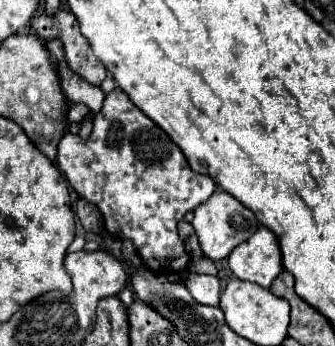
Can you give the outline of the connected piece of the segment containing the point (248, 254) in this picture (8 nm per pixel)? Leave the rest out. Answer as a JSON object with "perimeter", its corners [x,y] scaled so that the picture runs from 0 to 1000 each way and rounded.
{"perimeter":[[[779,653],[743,694],[684,734],[684,775],[713,809],[803,832],[845,780],[839,723],[815,671]]]}

